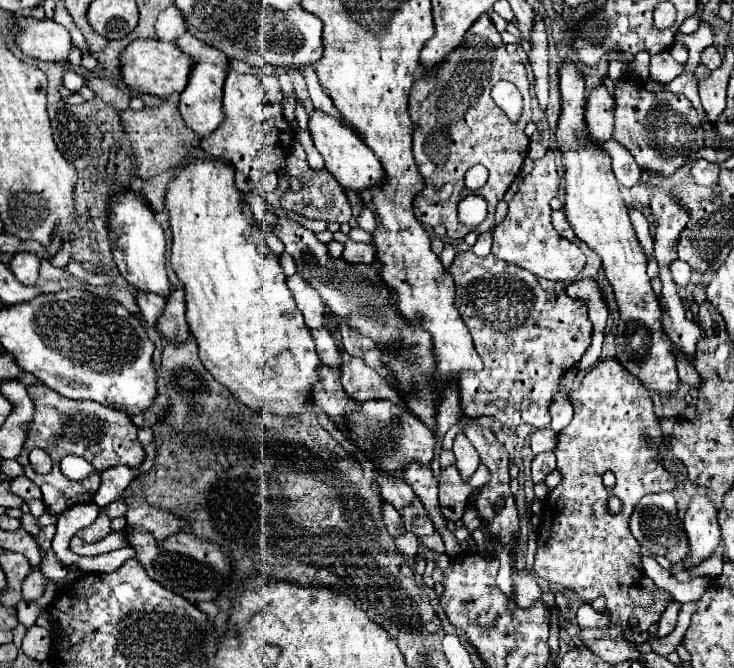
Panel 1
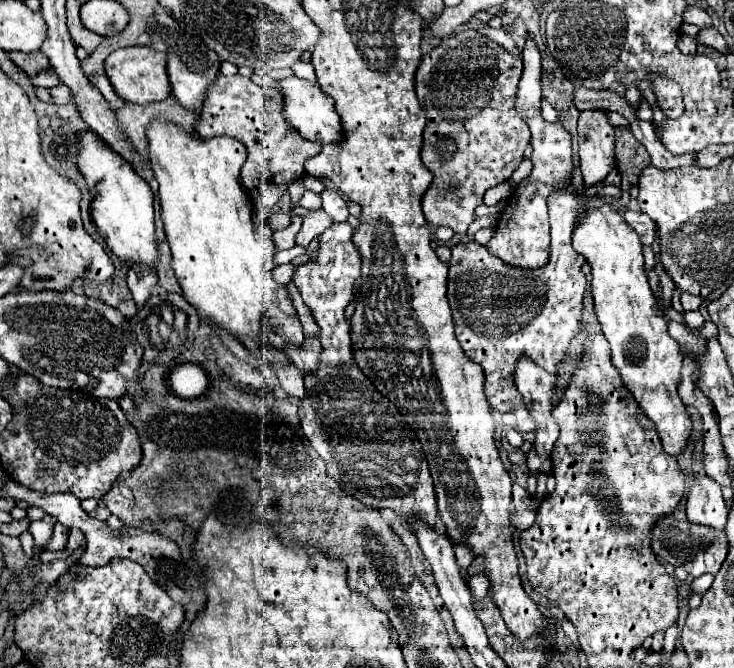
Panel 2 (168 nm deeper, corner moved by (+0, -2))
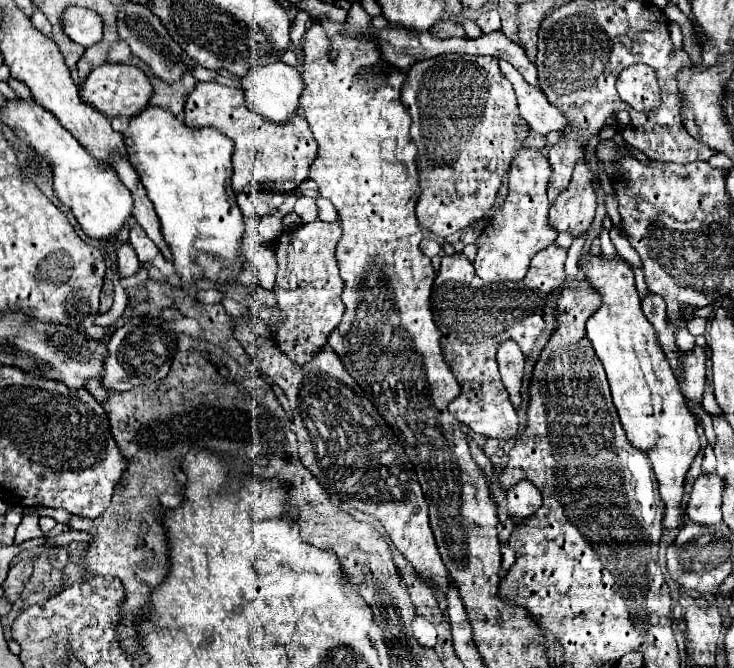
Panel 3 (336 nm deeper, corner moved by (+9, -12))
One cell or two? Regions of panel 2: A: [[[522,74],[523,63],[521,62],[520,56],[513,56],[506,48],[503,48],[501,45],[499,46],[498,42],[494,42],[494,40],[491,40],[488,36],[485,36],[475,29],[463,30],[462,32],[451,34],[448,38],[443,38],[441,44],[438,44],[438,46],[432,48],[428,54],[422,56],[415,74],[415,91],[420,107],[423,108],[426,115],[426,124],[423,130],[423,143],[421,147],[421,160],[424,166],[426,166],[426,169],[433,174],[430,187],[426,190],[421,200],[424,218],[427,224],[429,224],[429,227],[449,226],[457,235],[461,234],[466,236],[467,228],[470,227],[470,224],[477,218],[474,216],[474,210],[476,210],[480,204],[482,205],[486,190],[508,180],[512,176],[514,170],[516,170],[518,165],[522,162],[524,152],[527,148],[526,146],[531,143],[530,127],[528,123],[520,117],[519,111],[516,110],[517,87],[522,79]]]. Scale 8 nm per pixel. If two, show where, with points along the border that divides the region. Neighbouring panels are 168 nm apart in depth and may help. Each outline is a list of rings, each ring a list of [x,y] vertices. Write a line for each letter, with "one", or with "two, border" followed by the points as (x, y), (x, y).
A: one

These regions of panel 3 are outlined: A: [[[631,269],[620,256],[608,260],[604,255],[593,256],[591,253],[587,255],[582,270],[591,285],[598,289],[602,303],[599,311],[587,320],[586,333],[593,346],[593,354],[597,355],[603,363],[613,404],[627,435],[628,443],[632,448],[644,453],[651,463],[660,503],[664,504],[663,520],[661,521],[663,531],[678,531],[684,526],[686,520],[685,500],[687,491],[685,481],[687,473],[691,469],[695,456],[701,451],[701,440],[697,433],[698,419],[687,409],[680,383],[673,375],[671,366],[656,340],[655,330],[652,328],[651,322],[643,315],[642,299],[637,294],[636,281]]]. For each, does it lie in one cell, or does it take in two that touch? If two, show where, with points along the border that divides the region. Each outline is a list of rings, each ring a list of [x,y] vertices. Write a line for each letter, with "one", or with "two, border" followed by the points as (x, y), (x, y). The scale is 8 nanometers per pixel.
A: one

